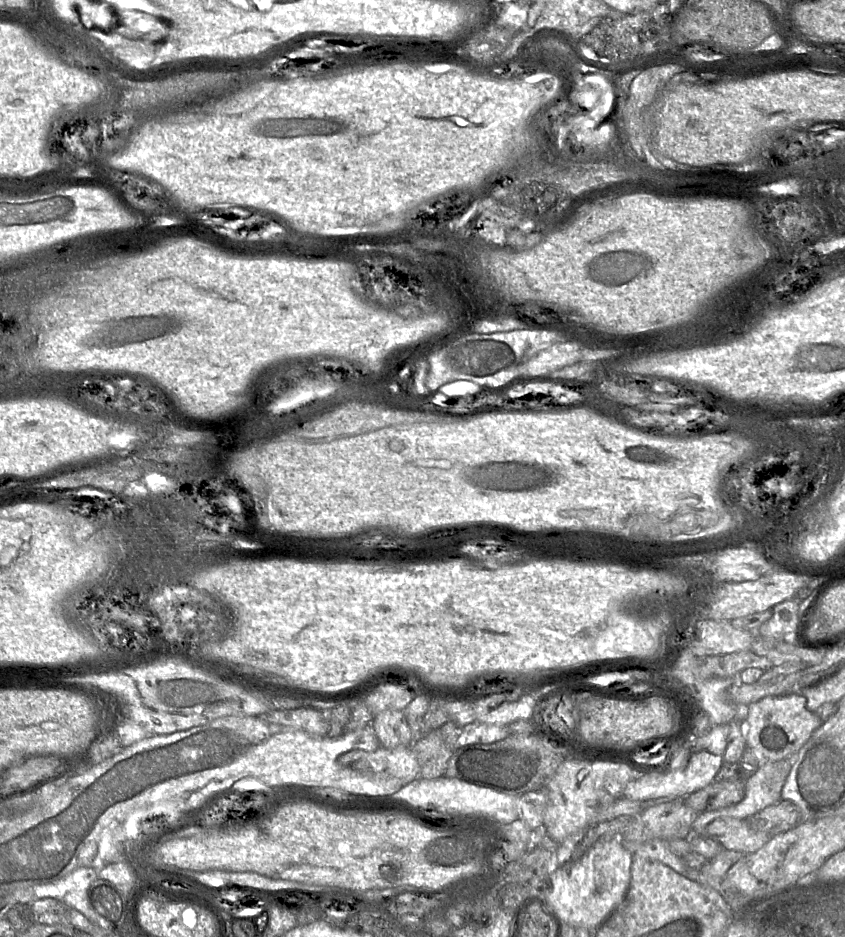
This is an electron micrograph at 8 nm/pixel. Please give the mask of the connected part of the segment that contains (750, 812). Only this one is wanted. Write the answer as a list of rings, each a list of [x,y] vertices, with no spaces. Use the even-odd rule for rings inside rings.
[[[727,807],[725,817],[709,823],[703,834],[693,834],[715,840],[723,848],[744,854],[759,850],[771,836],[753,829],[749,818],[763,809],[745,807]]]

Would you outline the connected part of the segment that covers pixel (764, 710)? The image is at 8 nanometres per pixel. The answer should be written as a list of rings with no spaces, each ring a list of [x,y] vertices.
[[[801,693],[767,696],[747,706],[747,747],[763,762],[772,762],[794,756],[822,725],[818,714],[807,708]]]

